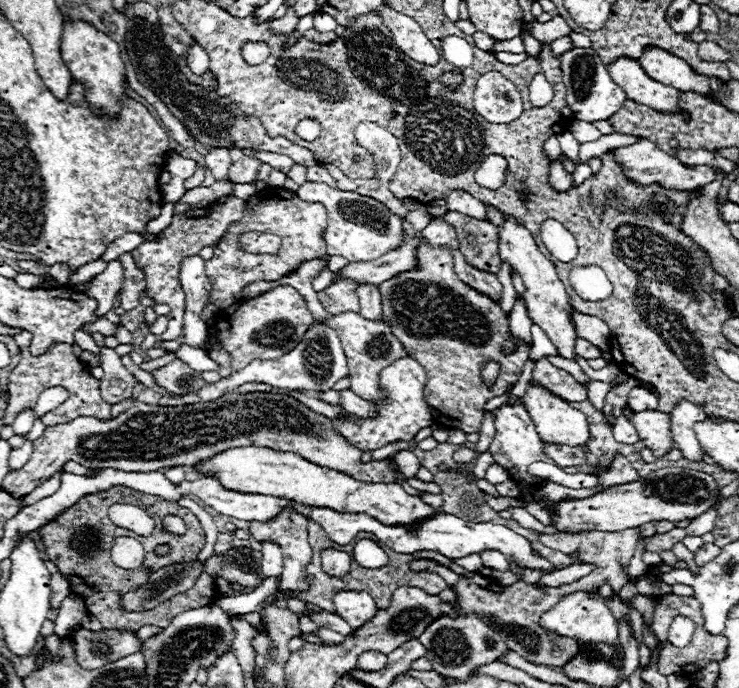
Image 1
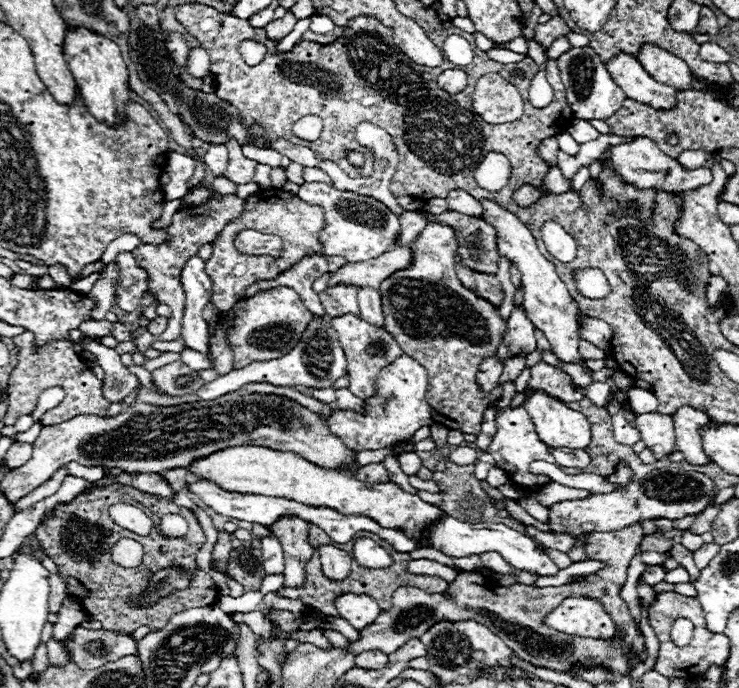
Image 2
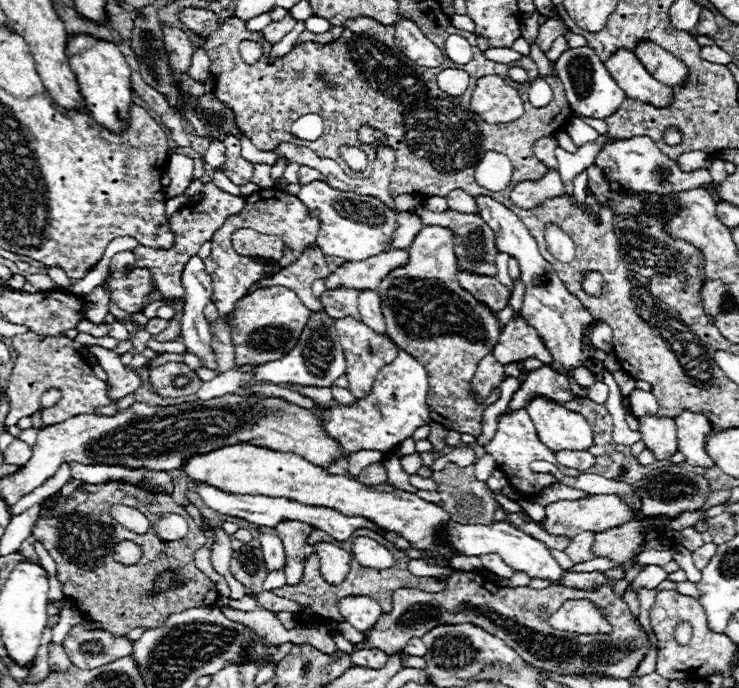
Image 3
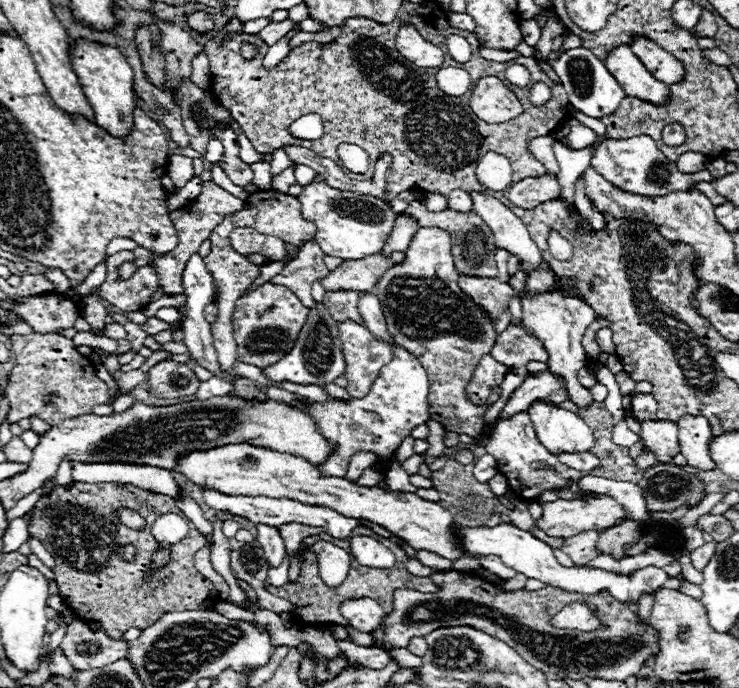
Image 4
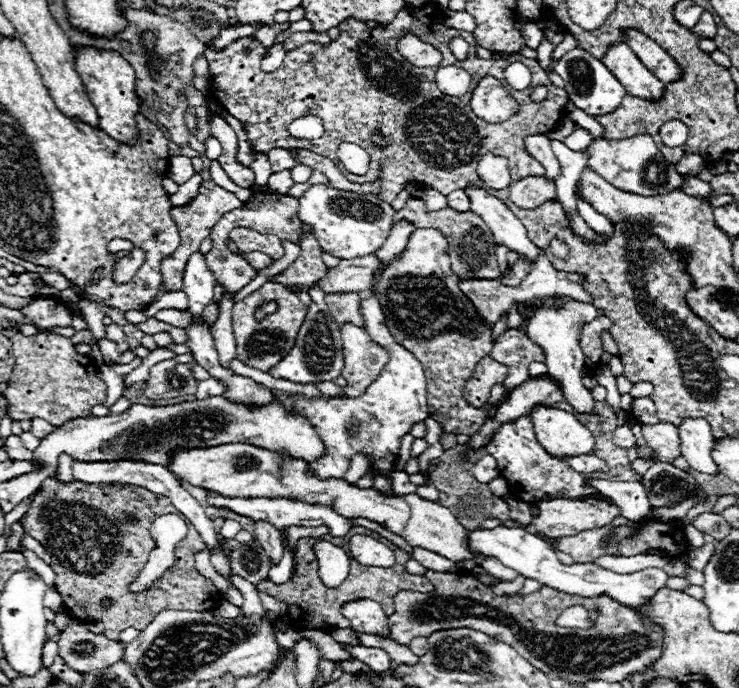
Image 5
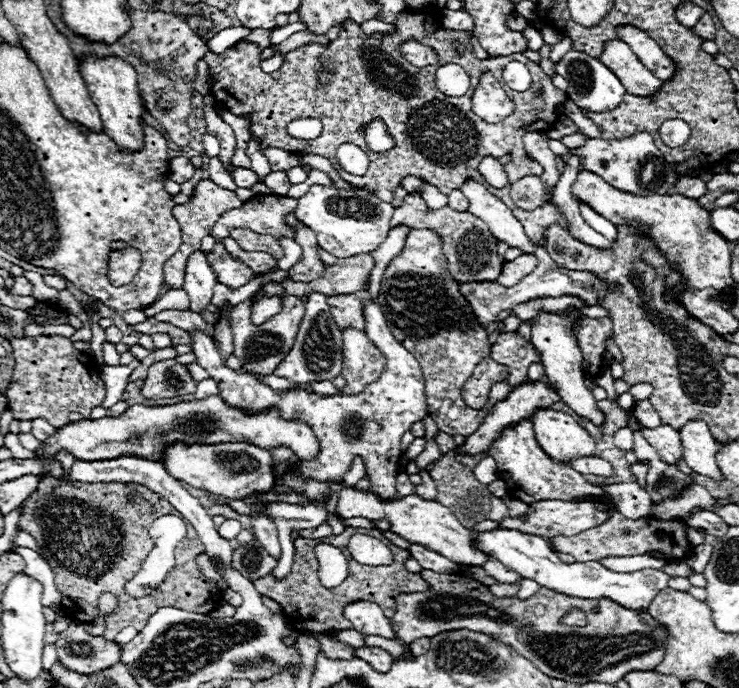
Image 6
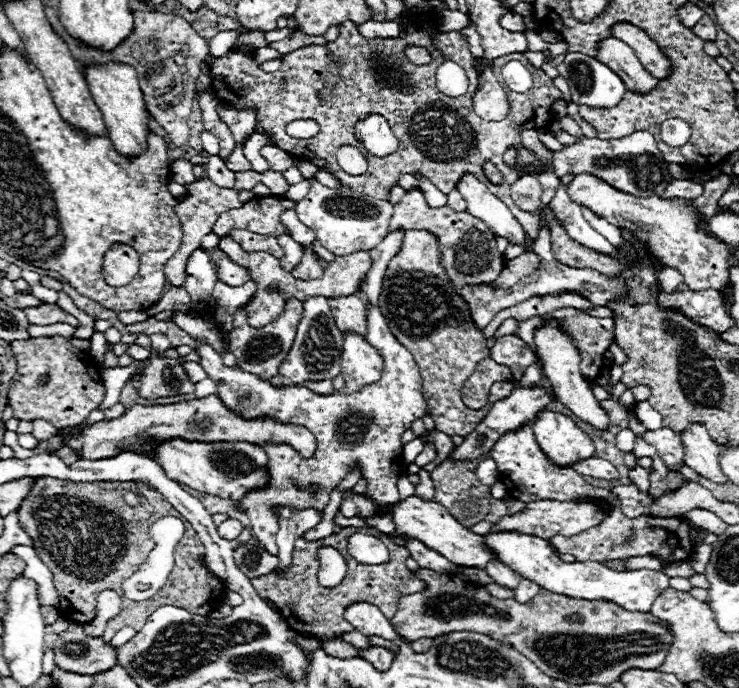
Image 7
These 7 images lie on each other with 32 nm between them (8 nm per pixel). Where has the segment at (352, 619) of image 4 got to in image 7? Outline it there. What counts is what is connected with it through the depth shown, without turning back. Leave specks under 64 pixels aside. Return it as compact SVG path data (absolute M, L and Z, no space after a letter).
M368 602L352 604L346 608L344 618L348 618L348 622L352 622L352 626L366 636L380 636L390 642L396 642L400 638L392 628L390 620L374 604L368 604Z

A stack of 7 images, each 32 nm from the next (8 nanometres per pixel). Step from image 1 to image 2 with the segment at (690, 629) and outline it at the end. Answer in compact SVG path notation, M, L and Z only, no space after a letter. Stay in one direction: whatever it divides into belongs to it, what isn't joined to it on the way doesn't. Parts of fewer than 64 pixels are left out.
M684 618L676 620L674 626L672 626L674 644L676 646L686 646L690 642L690 638L692 638L692 630L694 630L694 626L692 626L690 620L684 620Z

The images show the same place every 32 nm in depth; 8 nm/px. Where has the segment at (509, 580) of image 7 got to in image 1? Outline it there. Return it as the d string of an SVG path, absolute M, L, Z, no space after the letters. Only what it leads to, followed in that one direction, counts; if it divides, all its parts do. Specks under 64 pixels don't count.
M486 550L480 554L482 558L482 564L486 568L492 568L492 570L498 570L498 572L508 572L510 570L510 562L504 558L504 554L496 552L496 550Z

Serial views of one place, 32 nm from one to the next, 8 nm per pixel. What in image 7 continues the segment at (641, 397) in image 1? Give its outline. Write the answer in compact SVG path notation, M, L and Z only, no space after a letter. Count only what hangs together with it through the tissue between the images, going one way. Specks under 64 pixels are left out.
M636 402L634 414L646 426L646 430L658 430L658 428L662 428L662 416L648 402Z

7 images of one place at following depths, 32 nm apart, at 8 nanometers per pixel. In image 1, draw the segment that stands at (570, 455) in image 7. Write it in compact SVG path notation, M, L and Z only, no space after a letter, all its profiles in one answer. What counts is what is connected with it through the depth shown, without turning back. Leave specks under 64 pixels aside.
M528 386L524 408L544 442L566 446L584 446L588 442L590 430L586 416L542 386Z

